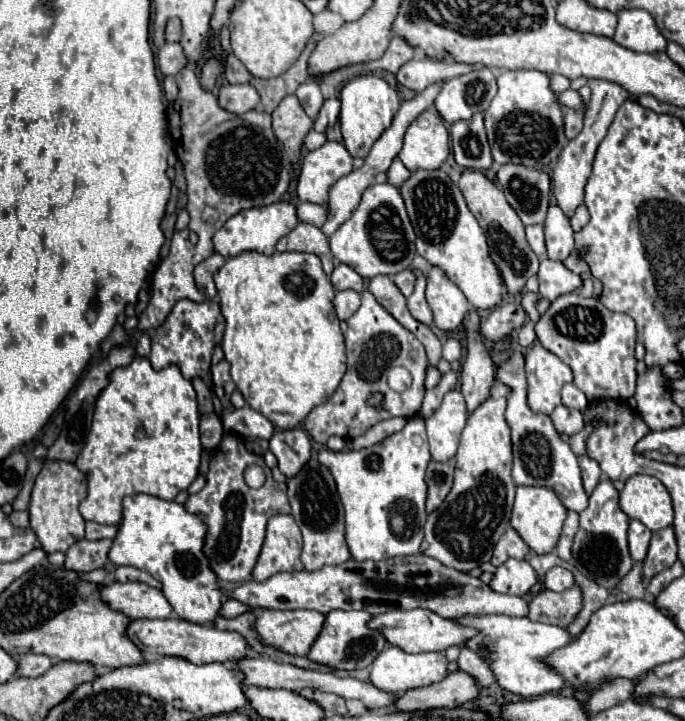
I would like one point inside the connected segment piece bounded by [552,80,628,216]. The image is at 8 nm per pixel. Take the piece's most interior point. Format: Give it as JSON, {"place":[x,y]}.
{"place":[575,164]}

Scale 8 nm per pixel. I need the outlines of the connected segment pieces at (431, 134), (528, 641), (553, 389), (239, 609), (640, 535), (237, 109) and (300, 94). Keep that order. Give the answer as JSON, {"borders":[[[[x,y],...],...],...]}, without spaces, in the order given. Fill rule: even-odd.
{"borders":[[[[424,110],[406,130],[404,146],[398,158],[410,172],[416,170],[438,170],[450,154],[448,130],[442,124],[442,118]]],[[[462,616],[462,620],[454,622],[478,630],[478,634],[466,640],[464,646],[480,654],[484,652],[484,660],[488,662],[490,670],[504,690],[522,698],[534,698],[544,692],[558,692],[566,686],[562,676],[554,676],[548,666],[536,662],[538,658],[548,656],[550,652],[566,646],[572,640],[572,636],[564,628],[512,616]]],[[[538,340],[526,352],[528,406],[532,412],[550,414],[560,404],[560,390],[572,382],[572,370]]],[[[226,598],[226,602],[222,604],[218,616],[234,618],[234,616],[242,616],[242,612],[254,612],[254,608],[246,608],[246,604],[238,604],[238,600],[230,600],[230,598]]],[[[630,520],[630,528],[628,528],[628,546],[630,546],[630,554],[634,562],[642,562],[646,558],[648,546],[650,546],[650,538],[652,532],[638,520]]],[[[224,84],[224,86],[220,86],[218,102],[224,110],[240,116],[240,114],[246,114],[248,110],[258,108],[260,96],[258,96],[256,88],[250,84],[238,84],[238,86]]],[[[308,80],[308,82],[300,84],[298,90],[296,90],[296,98],[300,100],[304,112],[314,120],[318,116],[318,110],[322,106],[322,102],[324,102],[324,96],[320,92],[318,82],[316,80]]]]}

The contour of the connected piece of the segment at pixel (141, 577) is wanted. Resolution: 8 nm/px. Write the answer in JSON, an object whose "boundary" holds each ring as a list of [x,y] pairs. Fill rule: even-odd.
{"boundary":[[[118,566],[116,572],[114,572],[114,578],[120,580],[120,582],[128,582],[128,580],[142,582],[142,584],[150,584],[152,588],[162,590],[162,584],[158,584],[158,580],[154,580],[148,572],[142,572],[142,570],[134,568],[134,566]]]}

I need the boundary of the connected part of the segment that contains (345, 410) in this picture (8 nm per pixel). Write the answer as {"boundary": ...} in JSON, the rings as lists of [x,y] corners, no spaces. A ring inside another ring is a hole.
{"boundary":[[[362,292],[362,306],[354,316],[348,318],[348,330],[344,332],[346,340],[346,358],[348,358],[348,370],[336,388],[336,392],[320,406],[316,406],[304,426],[308,434],[318,442],[326,444],[328,436],[336,434],[342,438],[356,438],[362,436],[368,428],[372,428],[376,422],[392,418],[392,416],[414,416],[420,410],[422,398],[424,398],[424,376],[426,376],[426,352],[420,340],[406,330],[394,316],[390,316],[372,296],[372,292]],[[394,366],[404,366],[412,374],[412,386],[404,392],[394,392],[386,378],[388,370]],[[370,392],[382,392],[384,404],[382,408],[372,408],[366,402],[366,396]]]}

